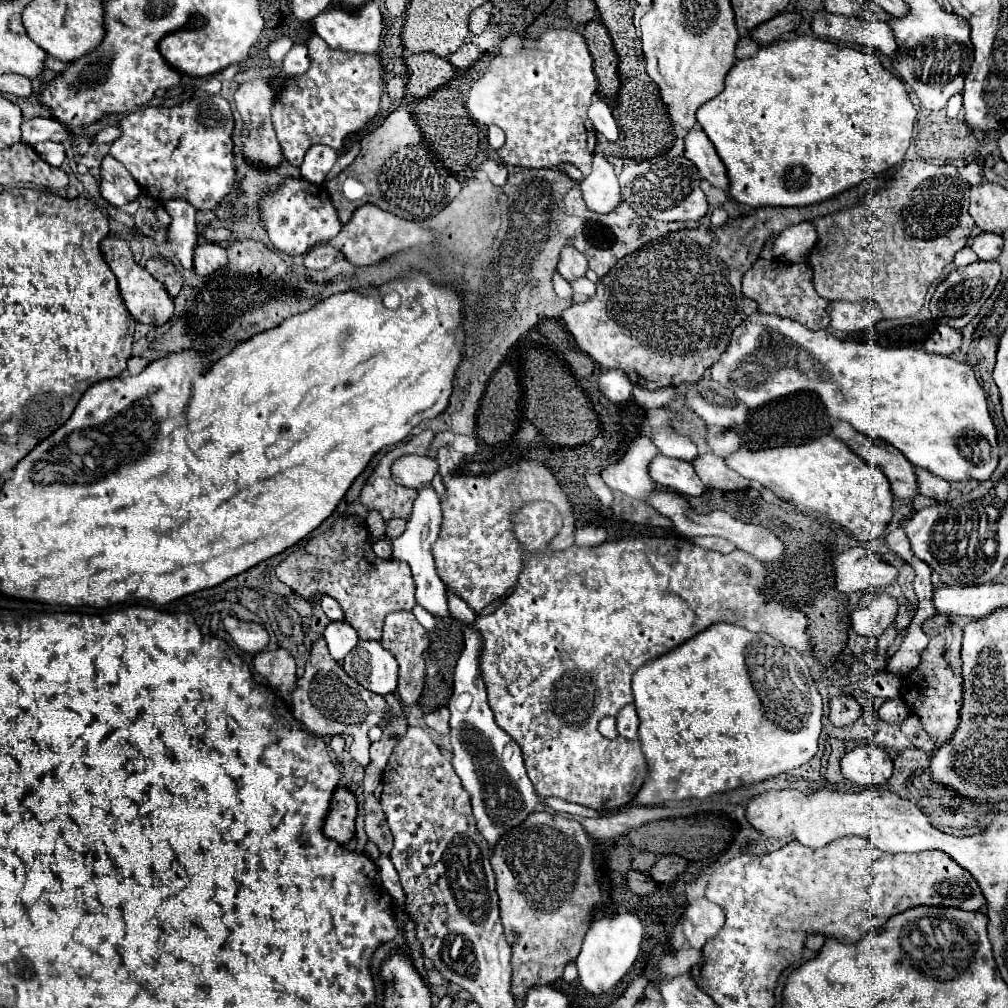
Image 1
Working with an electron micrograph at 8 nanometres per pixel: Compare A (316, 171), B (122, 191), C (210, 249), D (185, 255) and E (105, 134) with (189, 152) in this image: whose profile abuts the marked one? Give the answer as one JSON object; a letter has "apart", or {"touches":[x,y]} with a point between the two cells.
{"A":"apart","B":{"touches":[127,170]},"C":"apart","D":{"touches":[181,198]},"E":{"touches":[119,134]}}

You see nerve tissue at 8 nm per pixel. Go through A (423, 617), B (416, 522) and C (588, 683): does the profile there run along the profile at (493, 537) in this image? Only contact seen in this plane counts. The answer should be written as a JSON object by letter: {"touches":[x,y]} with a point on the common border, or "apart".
{"A":"apart","B":{"touches":[432,545]},"C":{"touches":[516,537]}}

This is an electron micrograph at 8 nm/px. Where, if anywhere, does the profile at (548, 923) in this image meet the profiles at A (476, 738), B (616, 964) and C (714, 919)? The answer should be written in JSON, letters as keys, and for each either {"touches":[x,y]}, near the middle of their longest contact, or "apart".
{"A":{"touches":[511,828]},"B":{"touches":[582,941]},"C":"apart"}

